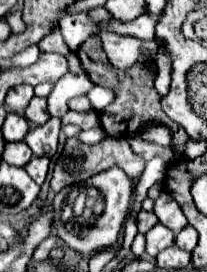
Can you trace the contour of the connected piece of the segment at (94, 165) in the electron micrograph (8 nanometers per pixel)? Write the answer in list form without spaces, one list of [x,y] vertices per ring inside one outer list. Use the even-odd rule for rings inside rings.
[[[70,137],[70,139],[66,141],[66,145],[64,145],[62,155],[58,157],[58,161],[56,161],[56,165],[54,165],[50,187],[58,193],[58,191],[62,191],[62,189],[68,187],[68,185],[80,183],[80,181],[84,181],[84,179],[88,179],[88,177],[92,177],[92,175],[96,175],[96,173],[100,173],[100,171],[104,171],[104,169],[108,169],[108,167],[114,167],[114,165],[122,167],[128,175],[132,175],[132,179],[136,179],[136,177],[142,175],[142,171],[144,171],[144,161],[142,161],[138,155],[132,153],[132,149],[130,149],[130,145],[128,145],[126,139],[108,137],[108,139],[102,139],[102,141],[96,143],[96,145],[86,145],[86,143],[82,143],[78,137]]]

